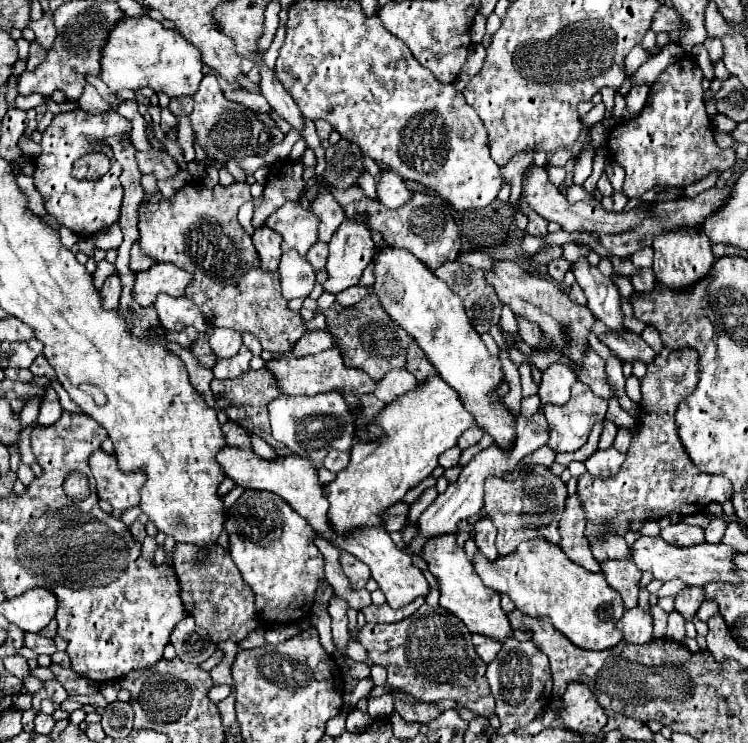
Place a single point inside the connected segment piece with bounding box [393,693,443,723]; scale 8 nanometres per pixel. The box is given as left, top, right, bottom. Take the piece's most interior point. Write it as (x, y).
(423, 712)

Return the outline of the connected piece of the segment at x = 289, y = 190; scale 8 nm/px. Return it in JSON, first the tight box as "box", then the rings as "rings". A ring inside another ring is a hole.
{"box":[253,159,305,227],"rings":[[[281,159],[271,165],[261,201],[255,205],[253,227],[263,227],[265,219],[277,211],[285,201],[299,201],[305,189],[301,159]]]}

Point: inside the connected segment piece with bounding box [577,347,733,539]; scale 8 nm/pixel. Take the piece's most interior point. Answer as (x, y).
(657, 478)

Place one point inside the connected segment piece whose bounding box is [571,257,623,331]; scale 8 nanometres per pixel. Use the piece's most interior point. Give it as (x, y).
(602, 296)

